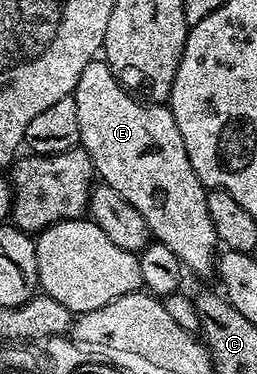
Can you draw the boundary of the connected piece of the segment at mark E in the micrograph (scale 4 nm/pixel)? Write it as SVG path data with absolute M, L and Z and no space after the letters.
M94 59L83 67L79 83L71 94L75 99L75 111L79 111L80 148L87 151L93 161L94 174L104 184L110 185L143 219L147 219L150 234L160 244L171 247L179 255L182 266L199 276L205 277L214 272L215 262L219 256L219 242L211 215L207 215L207 190L195 175L191 159L187 159L187 147L183 147L183 135L175 127L175 115L165 103L146 103L138 99L109 70L104 59Z

